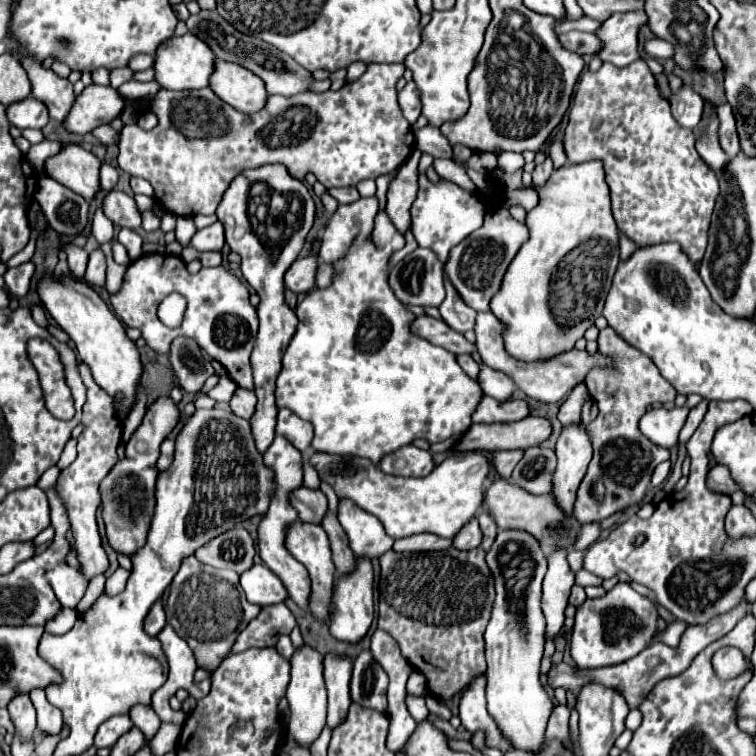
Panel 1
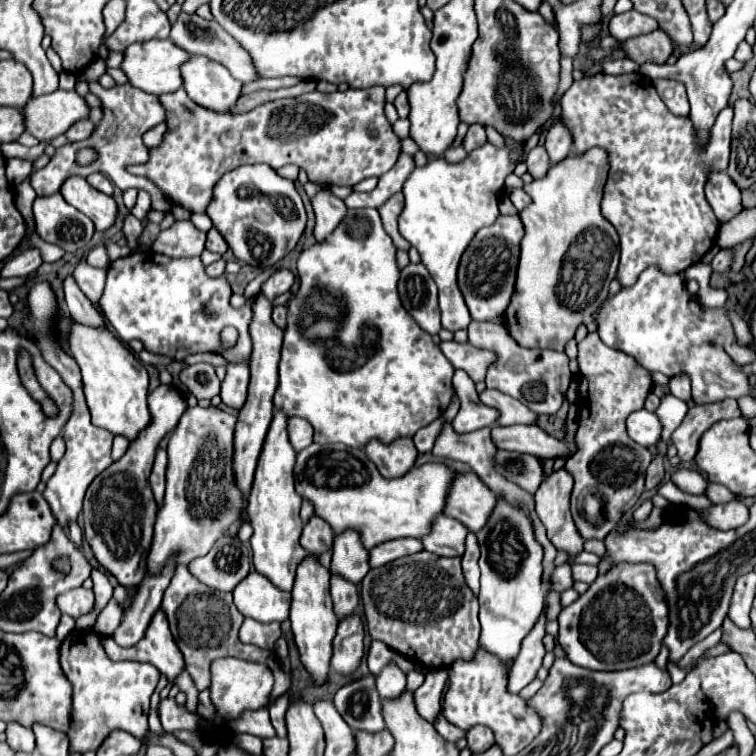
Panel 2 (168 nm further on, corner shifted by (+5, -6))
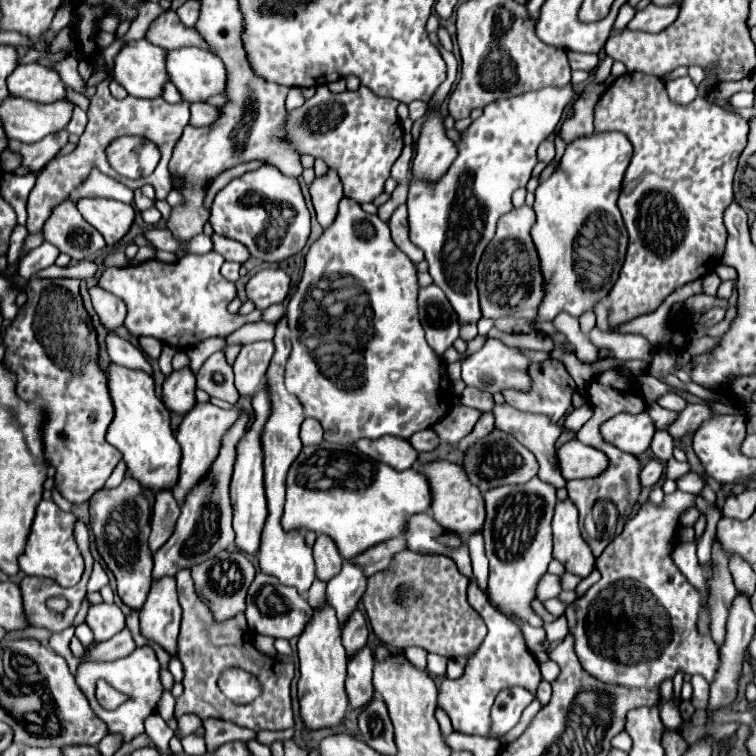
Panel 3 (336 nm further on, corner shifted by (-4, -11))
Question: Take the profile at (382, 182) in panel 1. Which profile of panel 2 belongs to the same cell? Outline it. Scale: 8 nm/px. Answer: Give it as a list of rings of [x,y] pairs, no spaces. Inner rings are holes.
[[[349,209],[347,217],[325,243],[317,243],[301,253],[297,271],[301,287],[289,303],[279,385],[273,397],[275,409],[287,417],[297,415],[307,419],[315,429],[313,441],[319,445],[343,443],[355,449],[365,449],[371,439],[379,439],[387,445],[401,437],[413,437],[421,427],[427,427],[447,411],[455,397],[451,383],[455,367],[441,355],[433,337],[401,307],[397,295],[399,269],[395,263],[395,245],[385,233],[377,209]],[[323,321],[331,323],[333,331],[321,335],[331,337],[343,353],[331,353],[323,339],[315,339],[319,335],[313,333],[313,329]]]

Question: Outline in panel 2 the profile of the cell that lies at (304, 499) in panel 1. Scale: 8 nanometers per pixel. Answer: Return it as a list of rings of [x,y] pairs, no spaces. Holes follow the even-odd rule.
[[[313,515],[305,525],[303,525],[303,533],[301,533],[301,547],[309,553],[321,555],[323,551],[327,551],[333,543],[333,529],[329,527],[329,523],[325,523],[321,517]]]

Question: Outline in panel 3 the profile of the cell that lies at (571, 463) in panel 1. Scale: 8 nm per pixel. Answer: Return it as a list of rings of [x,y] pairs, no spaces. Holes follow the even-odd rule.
[[[566,502],[556,504],[556,514],[552,520],[554,530],[554,558],[564,564],[566,572],[586,578],[594,568],[594,556],[590,546],[580,536],[578,510]]]

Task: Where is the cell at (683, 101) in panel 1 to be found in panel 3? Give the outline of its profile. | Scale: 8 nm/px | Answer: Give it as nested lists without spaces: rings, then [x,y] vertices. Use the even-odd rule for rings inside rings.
[[[690,76],[666,82],[666,90],[668,90],[668,96],[678,104],[690,104],[698,96],[698,88],[690,80]]]

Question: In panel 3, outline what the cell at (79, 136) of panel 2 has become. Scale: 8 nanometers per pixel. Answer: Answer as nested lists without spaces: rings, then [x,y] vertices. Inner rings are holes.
[[[74,104],[74,112],[72,112],[72,120],[68,122],[68,126],[66,126],[66,130],[70,132],[70,134],[82,134],[84,132],[84,128],[86,128],[86,112],[80,108],[80,106],[76,106]]]

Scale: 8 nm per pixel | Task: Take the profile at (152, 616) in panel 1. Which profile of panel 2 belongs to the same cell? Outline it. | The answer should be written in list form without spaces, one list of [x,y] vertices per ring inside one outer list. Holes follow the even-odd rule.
[[[165,567],[165,571],[157,577],[145,577],[137,589],[135,601],[131,607],[123,613],[121,625],[115,629],[113,639],[121,647],[133,647],[147,631],[153,615],[157,613],[161,605],[163,591],[167,589],[171,577],[173,577],[173,567]]]

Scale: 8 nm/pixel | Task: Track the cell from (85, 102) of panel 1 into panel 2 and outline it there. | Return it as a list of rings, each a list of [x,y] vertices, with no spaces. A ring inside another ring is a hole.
[[[55,91],[53,95],[31,99],[23,109],[23,115],[25,115],[25,129],[39,141],[49,141],[69,131],[77,121],[89,119],[89,103],[77,91]]]

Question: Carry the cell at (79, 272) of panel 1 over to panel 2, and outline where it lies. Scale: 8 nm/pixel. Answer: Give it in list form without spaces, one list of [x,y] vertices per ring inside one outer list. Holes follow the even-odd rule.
[[[71,275],[65,277],[63,289],[65,289],[65,301],[69,307],[69,313],[75,321],[93,325],[93,327],[105,325],[103,315],[97,311],[97,307],[93,307],[93,303],[89,303],[89,299],[83,295],[83,291],[79,289],[79,285],[75,283],[75,279]]]

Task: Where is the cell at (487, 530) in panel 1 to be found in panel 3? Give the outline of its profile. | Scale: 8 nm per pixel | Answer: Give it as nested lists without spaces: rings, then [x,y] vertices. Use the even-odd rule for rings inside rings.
[[[476,580],[468,586],[468,600],[478,610],[482,620],[488,624],[488,634],[482,642],[482,646],[474,652],[474,656],[468,658],[464,676],[458,680],[444,680],[438,688],[438,708],[442,708],[450,720],[452,728],[462,734],[476,734],[486,736],[488,722],[490,722],[490,708],[494,704],[494,698],[500,690],[522,686],[536,694],[536,688],[542,680],[540,666],[532,652],[528,650],[522,632],[516,628],[514,622],[508,620],[508,616],[500,614],[496,608],[492,608],[484,596],[484,592],[476,586]]]

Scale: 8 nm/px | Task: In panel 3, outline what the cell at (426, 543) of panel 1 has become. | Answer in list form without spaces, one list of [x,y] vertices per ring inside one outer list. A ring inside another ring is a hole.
[[[396,536],[392,540],[376,544],[374,548],[368,548],[366,552],[354,556],[354,560],[350,560],[350,562],[356,564],[358,568],[362,568],[362,572],[366,576],[372,576],[374,572],[382,572],[382,568],[386,568],[386,564],[390,564],[390,556],[394,556],[394,552],[400,552],[402,548],[406,548],[406,542],[402,540],[402,536]]]

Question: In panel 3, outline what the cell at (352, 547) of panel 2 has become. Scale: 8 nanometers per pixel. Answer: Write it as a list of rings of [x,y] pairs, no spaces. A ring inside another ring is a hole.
[[[344,560],[342,572],[334,576],[334,580],[330,580],[326,588],[326,604],[330,604],[336,610],[340,628],[356,610],[364,588],[366,588],[364,572],[360,568],[354,568],[354,564],[348,564],[348,560]]]

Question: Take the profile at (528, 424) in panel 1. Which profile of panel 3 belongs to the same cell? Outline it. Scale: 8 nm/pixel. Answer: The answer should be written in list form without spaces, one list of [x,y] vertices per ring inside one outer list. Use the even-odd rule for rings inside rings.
[[[578,440],[566,442],[558,450],[558,460],[562,476],[566,476],[566,480],[596,478],[608,468],[608,456],[602,450],[590,448]]]

